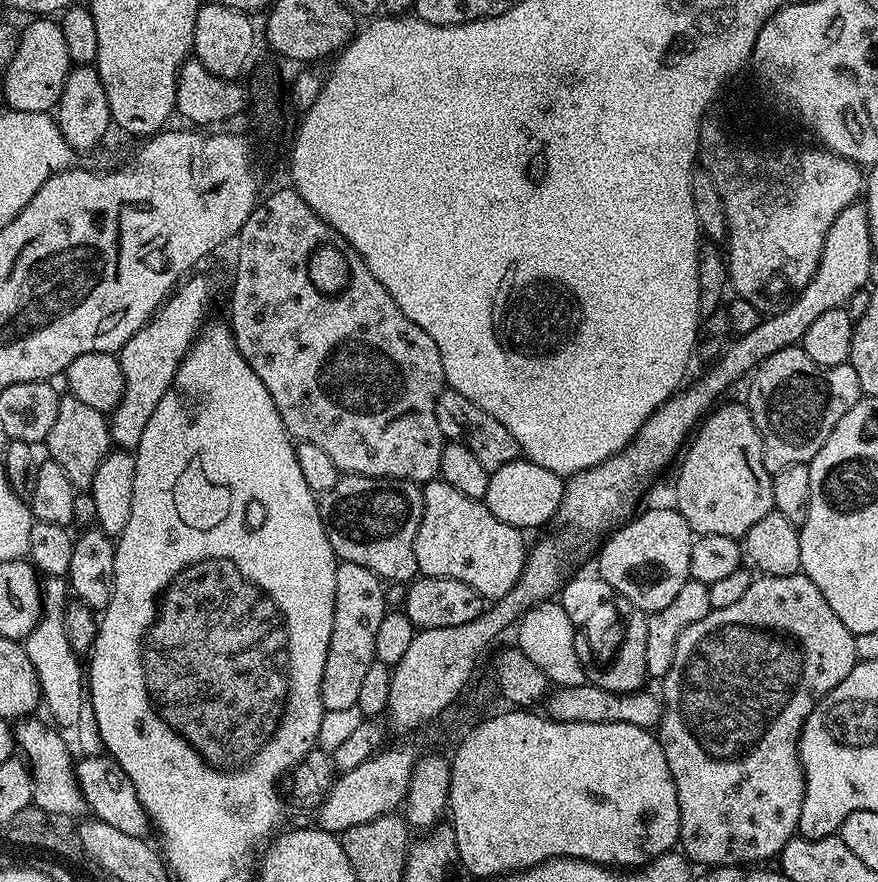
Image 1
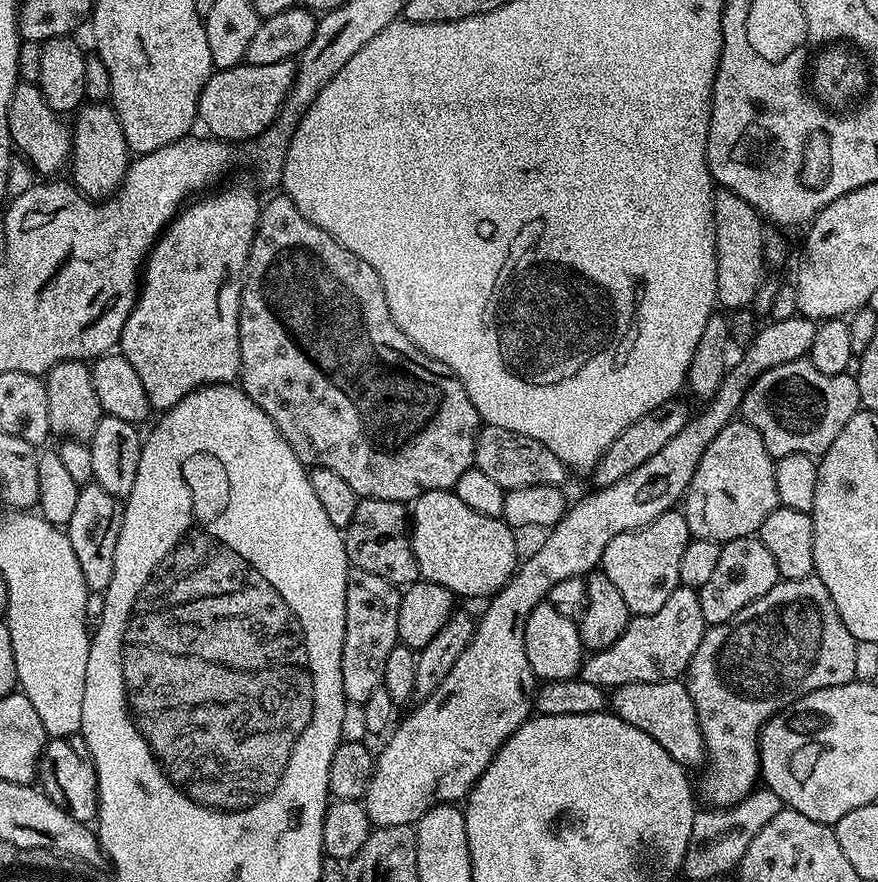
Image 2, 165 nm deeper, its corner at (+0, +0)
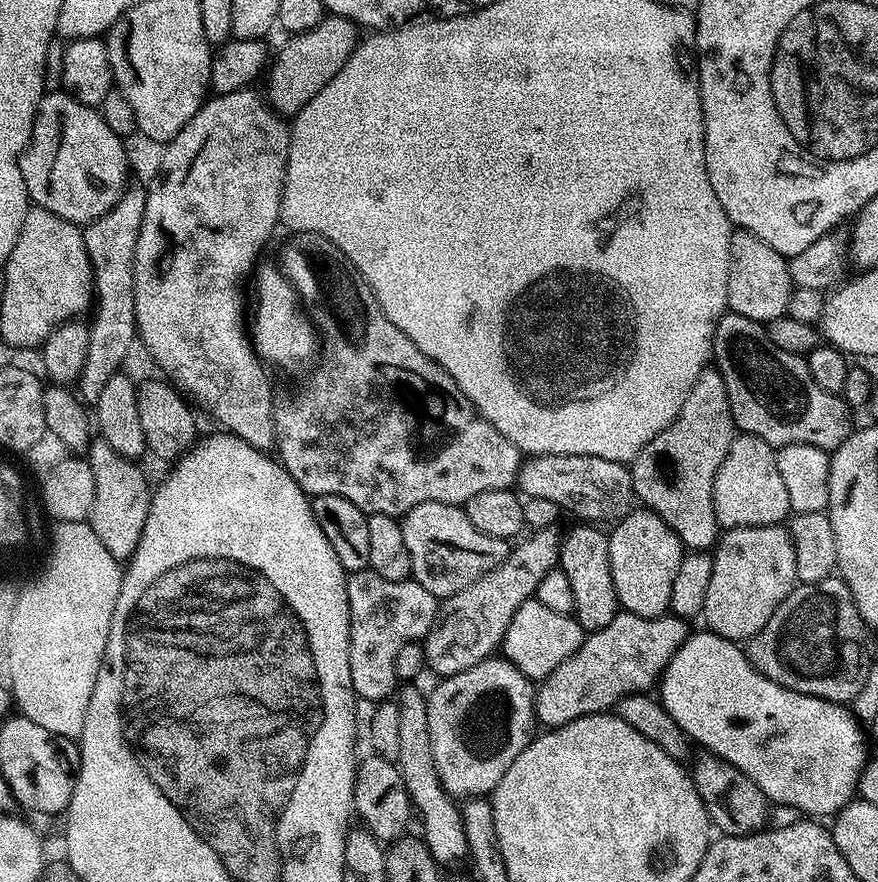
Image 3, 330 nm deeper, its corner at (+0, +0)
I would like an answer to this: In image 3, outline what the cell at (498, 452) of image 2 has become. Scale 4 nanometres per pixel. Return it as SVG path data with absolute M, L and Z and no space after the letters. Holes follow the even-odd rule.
M532 454L516 469L514 484L527 499L546 498L546 502L554 502L565 513L577 512L584 522L600 522L596 520L608 520L611 516L623 518L628 515L634 504L632 473L619 460L578 454L569 456Z

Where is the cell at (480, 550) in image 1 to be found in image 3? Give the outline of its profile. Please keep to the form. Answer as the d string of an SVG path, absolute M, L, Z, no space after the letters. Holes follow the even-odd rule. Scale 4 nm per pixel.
M423 504L403 517L406 550L412 559L411 579L418 581L437 598L452 596L498 567L510 553L509 541L482 534L474 522L455 504Z

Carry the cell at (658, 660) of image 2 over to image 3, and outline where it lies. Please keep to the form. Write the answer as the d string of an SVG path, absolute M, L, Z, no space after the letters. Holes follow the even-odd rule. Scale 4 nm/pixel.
M623 610L617 612L610 626L585 635L584 644L579 652L575 652L566 662L562 662L562 666L558 666L558 670L554 670L545 680L539 681L535 689L535 719L549 729L561 728L563 724L577 720L579 716L591 716L611 709L616 701L632 692L647 693L651 689L648 687L652 683L653 687L663 677L668 664L688 639L690 628L684 624L687 623L675 614L646 618Z

